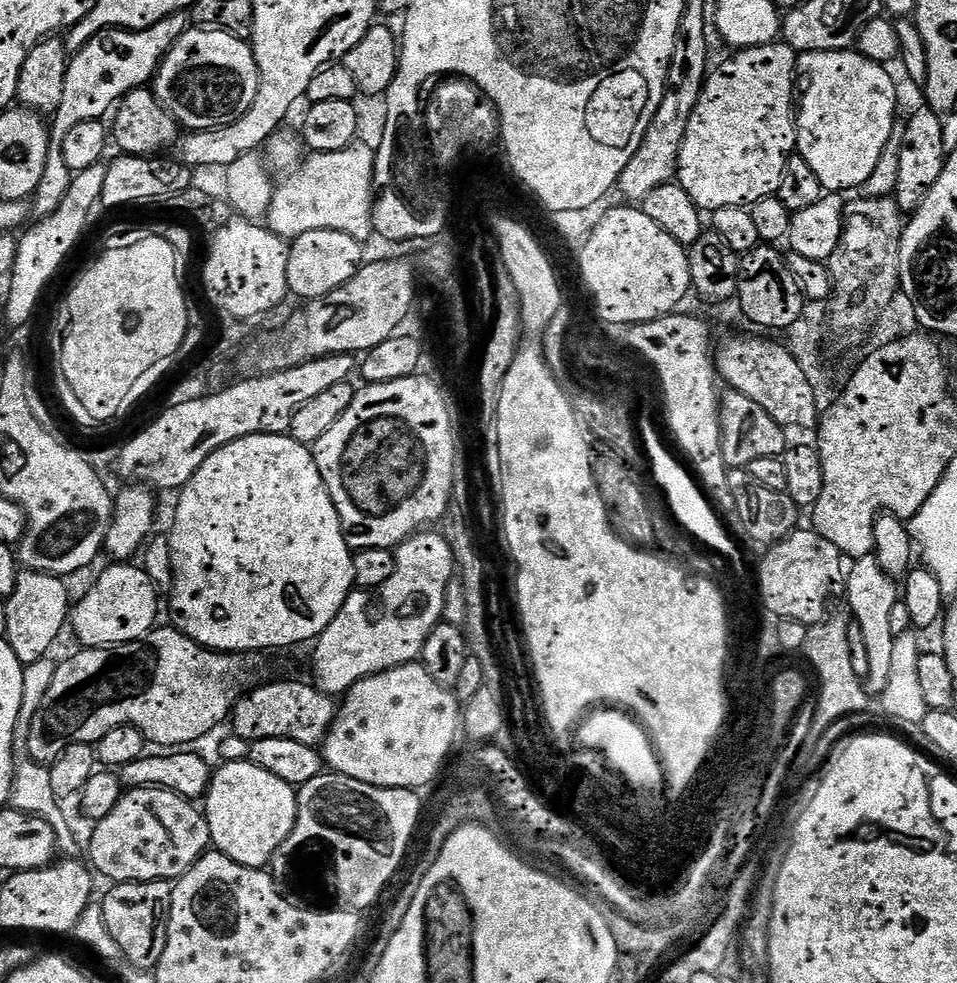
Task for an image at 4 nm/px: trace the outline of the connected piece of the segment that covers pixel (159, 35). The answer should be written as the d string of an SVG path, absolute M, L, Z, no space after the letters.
M179 12L141 32L101 29L69 59L62 99L50 120L46 170L42 170L42 182L38 182L36 192L30 197L30 212L33 217L43 218L54 214L54 210L62 206L66 190L70 190L74 174L70 166L66 166L62 155L62 141L70 134L71 127L107 117L126 93L149 85L155 79L165 54L190 25L191 15L188 12Z

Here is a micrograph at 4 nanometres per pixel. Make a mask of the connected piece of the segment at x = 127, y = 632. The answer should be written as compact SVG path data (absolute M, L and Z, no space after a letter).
M112 562L109 568L97 578L92 584L92 589L81 598L75 601L70 612L70 628L76 631L79 642L86 648L111 648L117 644L134 642L157 627L156 615L160 612L161 593L157 592L154 582L144 573L143 567L132 565L132 562Z

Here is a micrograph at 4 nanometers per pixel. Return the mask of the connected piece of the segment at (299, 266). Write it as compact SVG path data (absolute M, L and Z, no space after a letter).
M310 230L306 234L295 237L288 250L288 265L286 266L286 282L288 291L300 302L321 300L338 290L365 263L365 245L355 240L350 234L338 230Z

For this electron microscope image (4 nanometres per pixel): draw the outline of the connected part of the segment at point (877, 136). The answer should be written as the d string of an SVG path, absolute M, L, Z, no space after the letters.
M845 50L843 52L802 52L796 57L796 92L798 93L798 103L795 105L796 110L796 147L798 155L806 158L806 162L810 162L810 170L814 170L814 174L818 174L818 182L822 182L822 186L829 193L844 194L847 188L859 189L864 185L874 168L882 156L883 148L887 144L887 140L891 136L891 128L898 120L896 114L896 84L892 81L892 76L885 65L874 62L870 58L866 58L858 50Z

